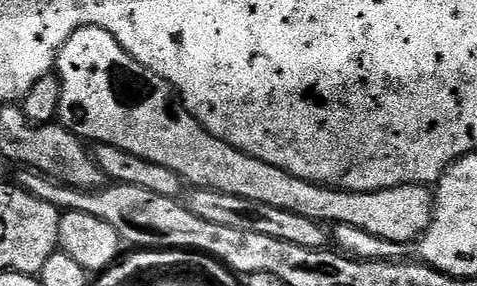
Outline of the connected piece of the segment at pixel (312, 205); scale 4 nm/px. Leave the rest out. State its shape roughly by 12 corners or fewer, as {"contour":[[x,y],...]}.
{"contour":[[78,29],[54,71],[61,127],[388,243],[419,240],[419,183],[307,183],[204,130],[106,29]]}

